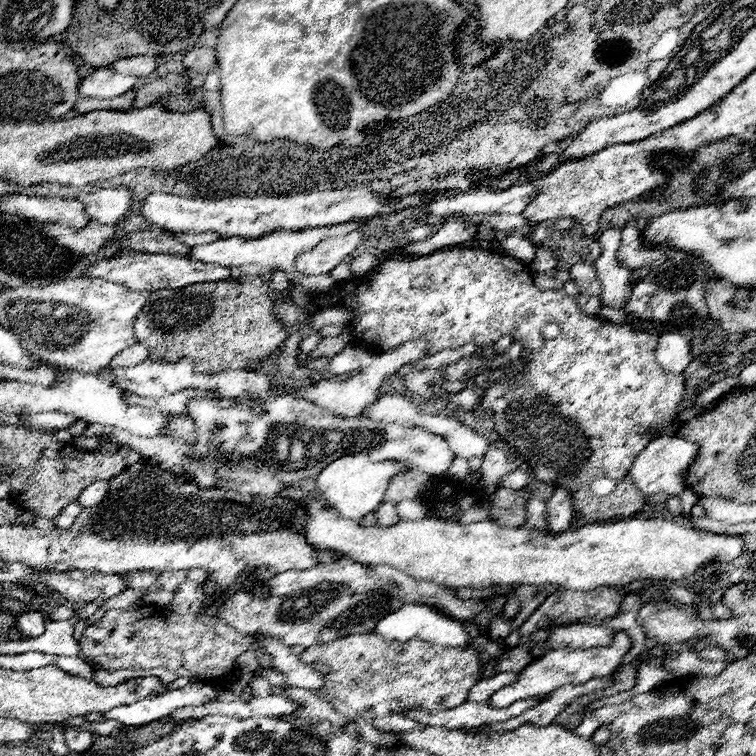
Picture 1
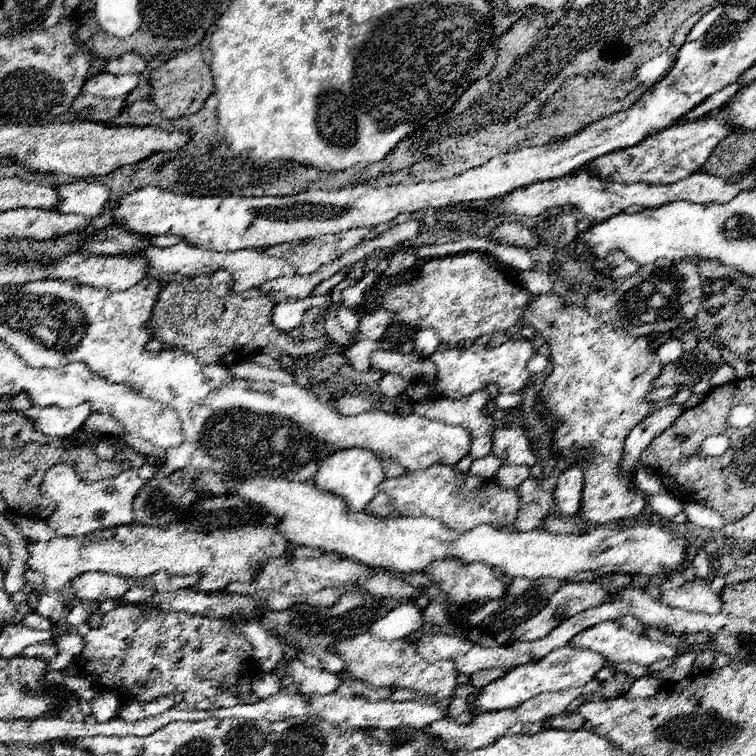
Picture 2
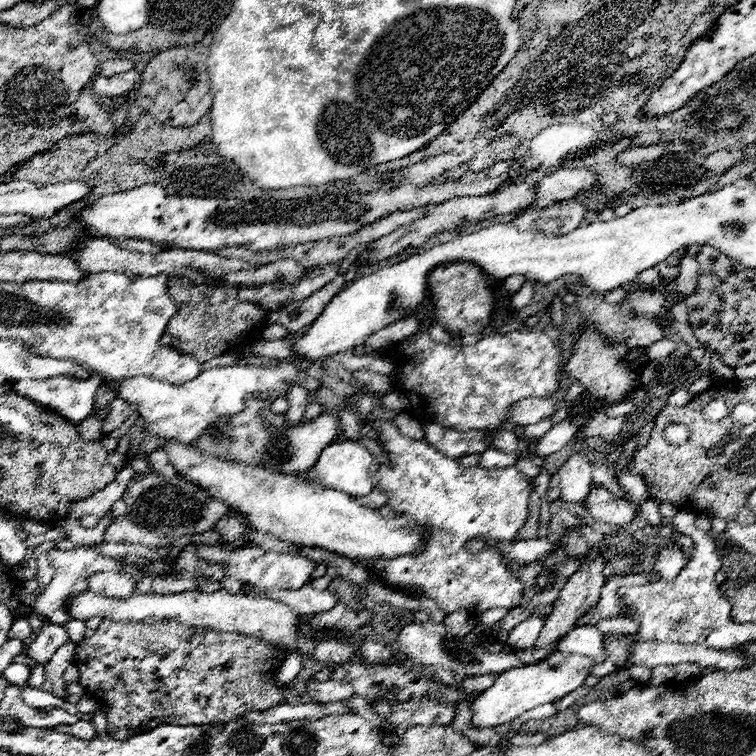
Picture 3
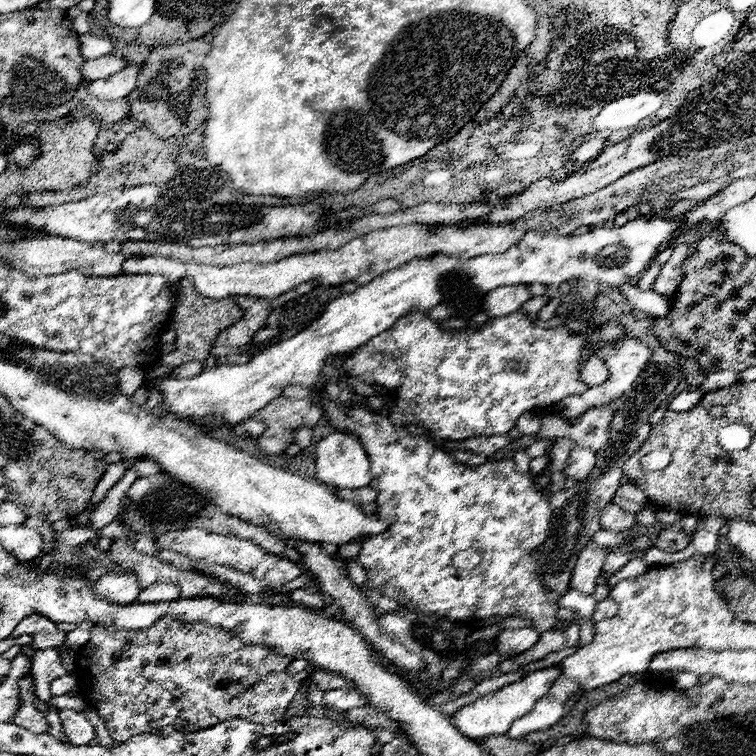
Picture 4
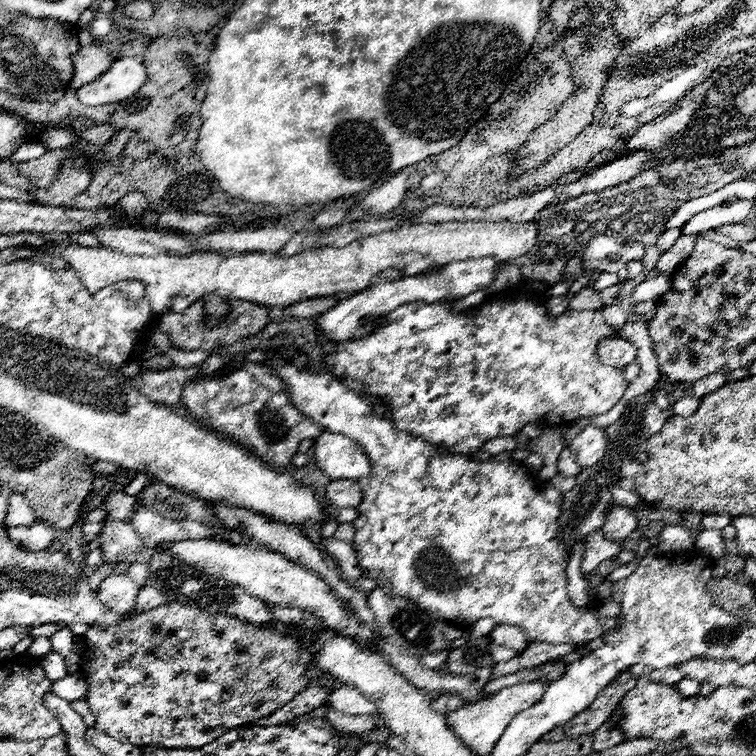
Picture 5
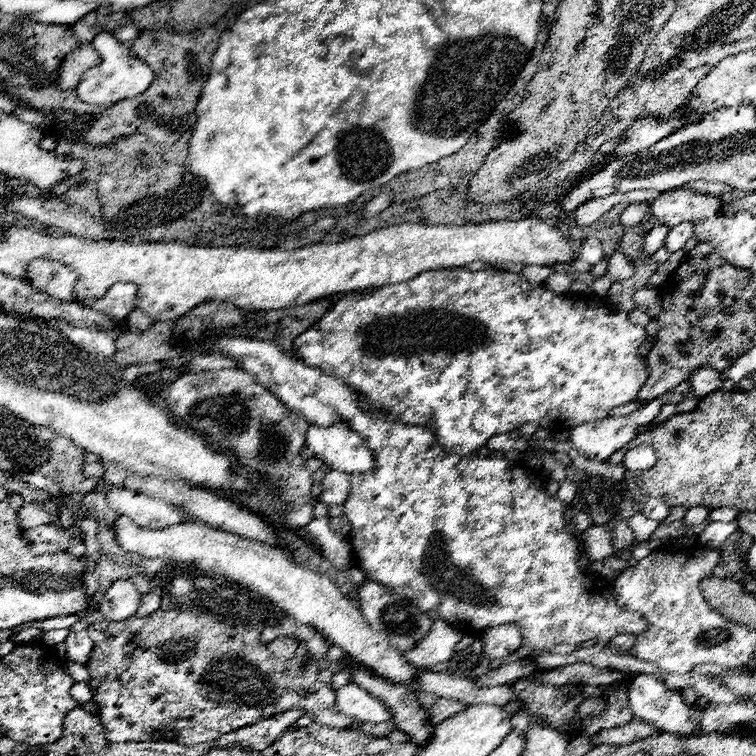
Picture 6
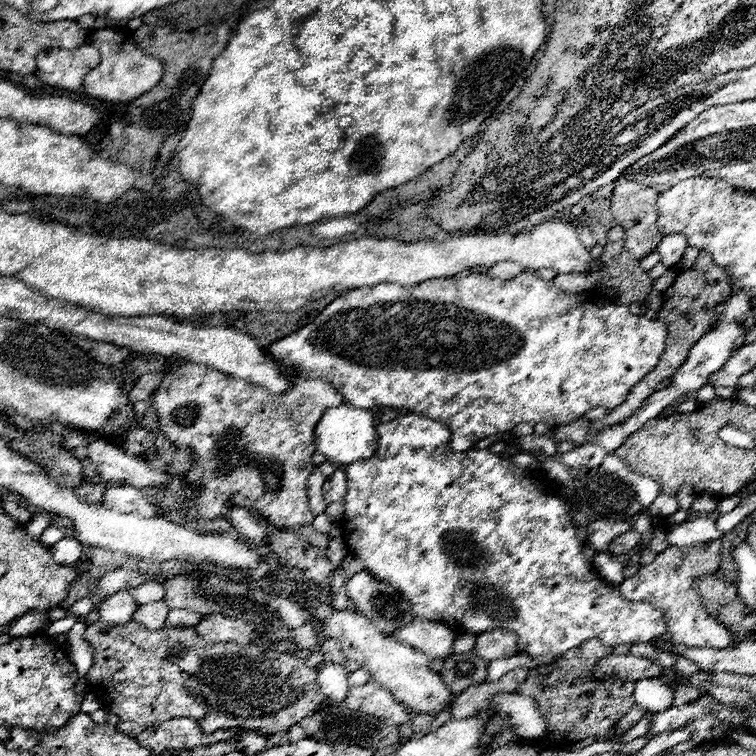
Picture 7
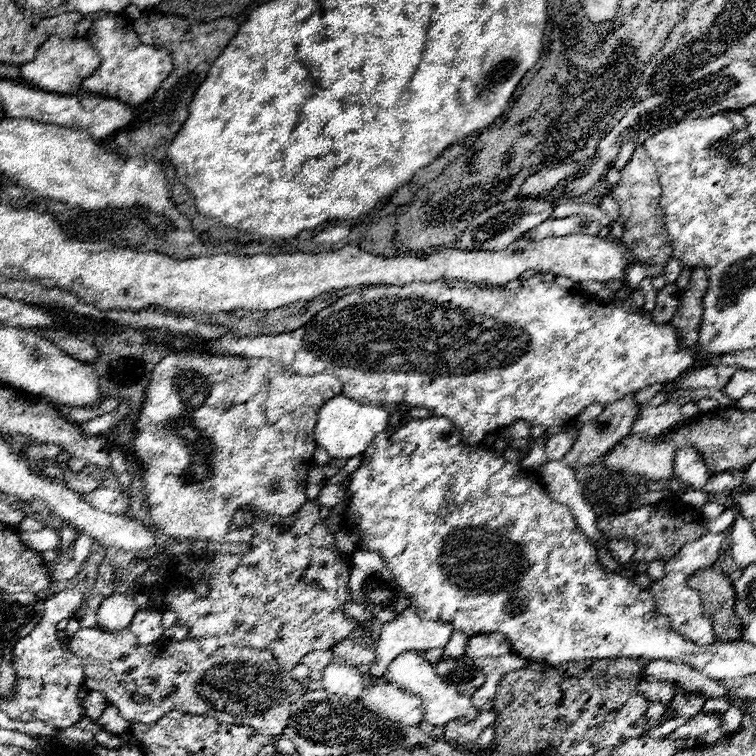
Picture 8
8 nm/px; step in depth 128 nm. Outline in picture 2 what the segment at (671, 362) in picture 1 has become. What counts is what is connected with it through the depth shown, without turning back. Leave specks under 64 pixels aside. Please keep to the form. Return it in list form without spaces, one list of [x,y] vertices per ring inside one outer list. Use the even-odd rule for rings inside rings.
[[[668,340],[664,342],[658,350],[656,350],[656,356],[660,360],[660,364],[668,364],[668,362],[674,362],[682,356],[682,342],[680,340]]]

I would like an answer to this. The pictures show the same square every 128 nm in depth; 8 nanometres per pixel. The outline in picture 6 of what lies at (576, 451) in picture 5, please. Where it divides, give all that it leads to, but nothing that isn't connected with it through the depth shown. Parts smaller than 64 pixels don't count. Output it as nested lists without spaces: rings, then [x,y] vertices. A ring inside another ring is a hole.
[[[660,400],[644,404],[640,410],[622,418],[604,418],[596,422],[584,422],[570,430],[570,444],[588,460],[604,462],[618,448],[636,438],[636,430],[646,426],[660,414]]]

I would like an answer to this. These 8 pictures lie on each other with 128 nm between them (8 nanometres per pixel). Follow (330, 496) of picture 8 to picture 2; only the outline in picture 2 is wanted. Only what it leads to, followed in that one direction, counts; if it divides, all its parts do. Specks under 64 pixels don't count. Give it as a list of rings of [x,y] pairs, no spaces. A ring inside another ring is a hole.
[[[378,492],[378,494],[374,496],[374,500],[368,504],[368,510],[370,510],[372,514],[384,516],[384,518],[388,518],[390,512],[394,512],[394,508],[392,508],[392,504],[390,504],[390,498],[388,498],[384,492]]]

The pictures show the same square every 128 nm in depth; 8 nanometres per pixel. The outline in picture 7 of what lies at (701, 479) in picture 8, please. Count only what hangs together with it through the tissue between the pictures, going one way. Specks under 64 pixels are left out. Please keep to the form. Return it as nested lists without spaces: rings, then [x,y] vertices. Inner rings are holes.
[[[684,484],[684,486],[678,490],[676,500],[678,500],[678,504],[680,504],[680,508],[682,508],[682,510],[690,508],[690,506],[692,506],[692,502],[696,500],[696,492],[694,492],[694,488],[692,488],[690,484]]]

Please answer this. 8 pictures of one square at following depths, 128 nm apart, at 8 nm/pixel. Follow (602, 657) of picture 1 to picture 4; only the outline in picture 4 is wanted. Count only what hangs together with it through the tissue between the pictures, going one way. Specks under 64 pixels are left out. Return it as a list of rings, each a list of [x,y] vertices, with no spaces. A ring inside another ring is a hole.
[[[550,666],[550,668],[544,668],[544,670],[536,670],[536,672],[528,672],[522,680],[518,682],[512,682],[504,688],[500,688],[498,692],[492,692],[484,698],[478,698],[476,702],[472,704],[466,704],[466,708],[460,708],[450,720],[452,724],[470,740],[474,742],[482,742],[484,738],[490,738],[490,736],[502,736],[508,732],[510,724],[524,716],[526,712],[530,712],[534,708],[534,704],[550,690],[550,686],[554,684],[554,680],[560,676],[560,668],[558,666]]]

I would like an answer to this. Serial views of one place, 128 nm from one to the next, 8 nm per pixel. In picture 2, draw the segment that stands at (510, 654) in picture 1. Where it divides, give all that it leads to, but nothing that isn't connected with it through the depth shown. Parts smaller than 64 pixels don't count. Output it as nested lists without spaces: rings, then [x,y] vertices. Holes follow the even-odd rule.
[[[492,668],[492,670],[476,672],[476,674],[472,674],[472,676],[470,676],[470,686],[472,686],[472,688],[476,688],[476,690],[480,690],[480,688],[484,688],[486,684],[490,684],[490,682],[498,680],[502,674],[506,674],[506,670],[502,670],[502,668]]]

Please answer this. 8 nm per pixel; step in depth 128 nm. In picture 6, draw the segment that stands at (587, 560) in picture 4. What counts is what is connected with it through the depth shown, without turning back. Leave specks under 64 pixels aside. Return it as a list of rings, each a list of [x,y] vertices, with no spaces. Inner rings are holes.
[[[590,526],[584,532],[584,543],[590,561],[603,560],[619,553],[616,548],[612,548],[610,532],[604,526]]]

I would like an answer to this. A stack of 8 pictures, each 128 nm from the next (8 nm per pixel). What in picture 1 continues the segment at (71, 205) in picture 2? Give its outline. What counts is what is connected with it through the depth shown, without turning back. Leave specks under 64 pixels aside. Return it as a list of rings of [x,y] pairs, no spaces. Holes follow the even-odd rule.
[[[102,188],[98,192],[78,196],[86,208],[86,216],[98,224],[116,224],[122,220],[132,208],[130,198],[130,192],[124,188]]]

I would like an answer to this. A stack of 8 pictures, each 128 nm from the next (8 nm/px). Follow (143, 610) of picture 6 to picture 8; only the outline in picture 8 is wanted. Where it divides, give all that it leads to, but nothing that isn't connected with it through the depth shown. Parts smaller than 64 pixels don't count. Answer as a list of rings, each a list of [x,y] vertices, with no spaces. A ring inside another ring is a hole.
[[[138,612],[132,620],[132,624],[128,626],[130,632],[134,632],[134,636],[138,638],[138,642],[142,644],[150,644],[150,642],[156,642],[162,638],[162,626],[160,626],[160,620],[162,620],[162,614],[160,612]]]

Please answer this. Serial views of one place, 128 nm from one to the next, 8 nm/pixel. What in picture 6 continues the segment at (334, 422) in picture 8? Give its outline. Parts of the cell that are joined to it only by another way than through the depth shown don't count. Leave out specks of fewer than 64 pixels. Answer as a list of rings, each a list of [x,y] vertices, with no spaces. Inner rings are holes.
[[[338,422],[330,428],[310,426],[306,446],[332,470],[354,474],[374,468],[372,450],[346,422]]]

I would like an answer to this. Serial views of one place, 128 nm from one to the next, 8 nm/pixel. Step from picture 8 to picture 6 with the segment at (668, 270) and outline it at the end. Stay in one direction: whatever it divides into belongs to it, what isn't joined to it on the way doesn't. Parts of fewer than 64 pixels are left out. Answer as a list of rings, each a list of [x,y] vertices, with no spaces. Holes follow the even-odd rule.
[[[684,222],[684,224],[678,224],[676,228],[672,228],[672,230],[668,232],[666,240],[664,240],[666,250],[668,250],[670,254],[674,254],[676,250],[682,250],[684,244],[686,244],[686,240],[692,236],[692,230],[694,230],[694,226],[692,226],[690,222]]]

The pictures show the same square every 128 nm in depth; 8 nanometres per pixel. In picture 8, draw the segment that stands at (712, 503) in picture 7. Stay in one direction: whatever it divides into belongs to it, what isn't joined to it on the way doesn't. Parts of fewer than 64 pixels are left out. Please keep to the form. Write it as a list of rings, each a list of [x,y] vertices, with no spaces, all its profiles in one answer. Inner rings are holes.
[[[726,470],[726,472],[720,472],[720,474],[712,476],[712,478],[708,480],[708,484],[706,484],[702,490],[704,490],[704,492],[708,492],[708,494],[716,494],[716,492],[732,490],[736,484],[740,484],[740,482],[742,482],[742,478],[744,478],[744,476],[746,476],[744,472],[732,474],[730,470]]]

